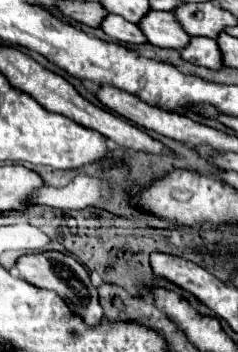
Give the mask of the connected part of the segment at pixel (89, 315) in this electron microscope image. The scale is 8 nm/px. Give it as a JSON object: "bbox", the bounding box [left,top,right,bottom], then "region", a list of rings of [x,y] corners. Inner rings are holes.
{"bbox":[16,251,104,327],"region":[[[42,251],[42,253],[32,253],[32,255],[22,255],[16,261],[16,269],[18,269],[22,279],[34,283],[36,287],[52,289],[64,301],[72,301],[72,303],[68,303],[72,307],[72,311],[78,313],[90,327],[98,325],[100,319],[104,317],[102,307],[98,303],[98,293],[96,293],[94,285],[90,283],[88,271],[72,255],[66,255],[66,253],[60,253],[60,251]]]}

